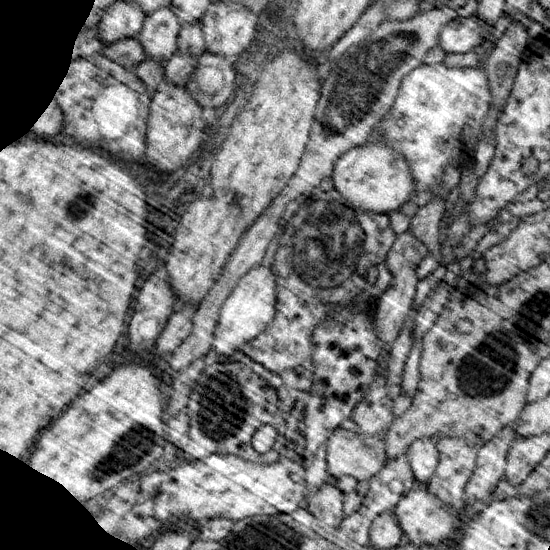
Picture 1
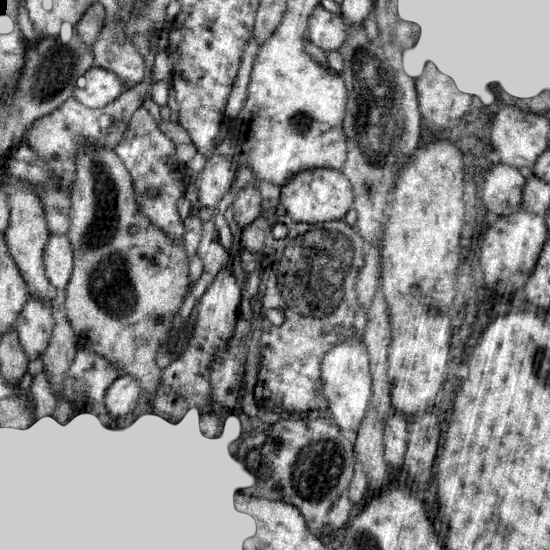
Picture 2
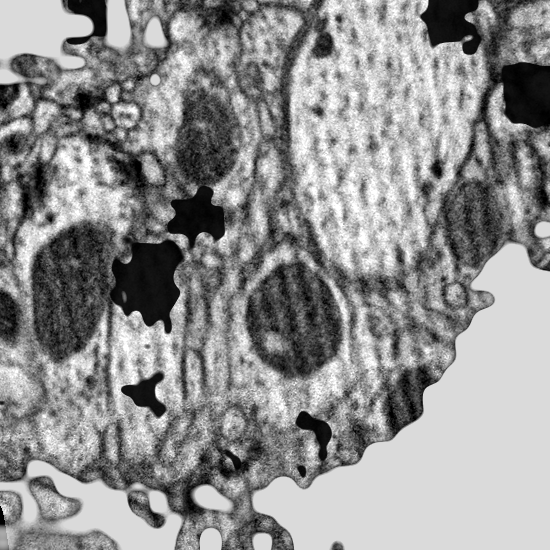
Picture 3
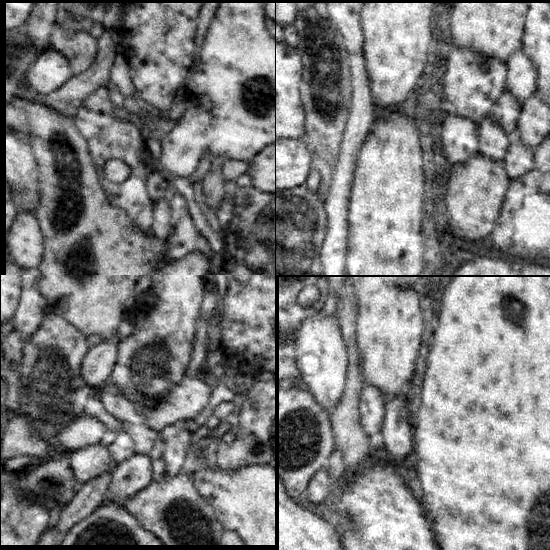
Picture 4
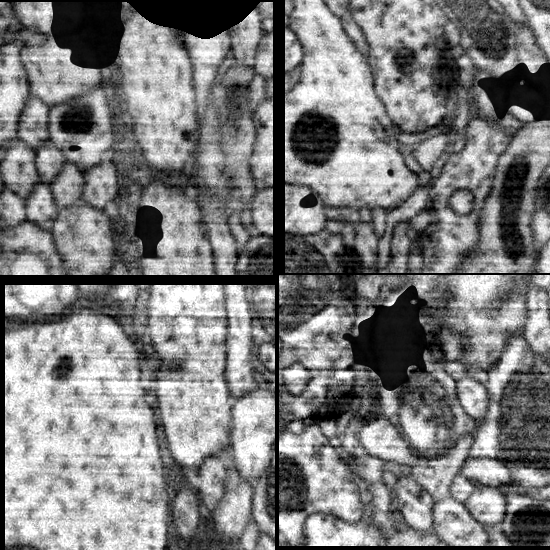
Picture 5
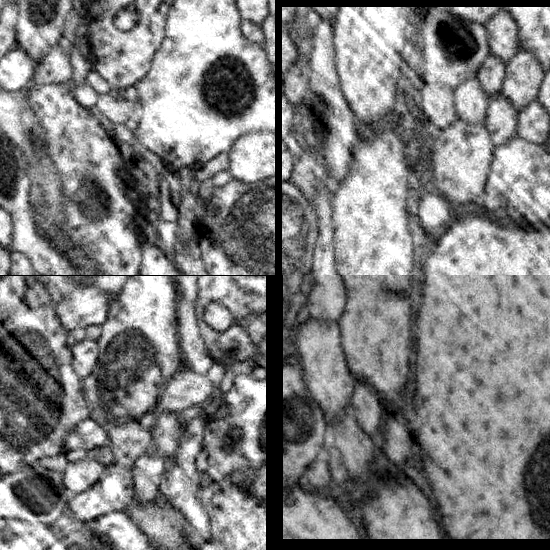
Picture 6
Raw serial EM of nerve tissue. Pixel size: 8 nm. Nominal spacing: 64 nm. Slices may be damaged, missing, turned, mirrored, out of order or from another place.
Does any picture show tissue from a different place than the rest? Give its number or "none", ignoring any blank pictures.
3

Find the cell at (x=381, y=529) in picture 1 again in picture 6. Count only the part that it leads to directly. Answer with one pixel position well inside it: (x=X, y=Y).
(x=81, y=477)

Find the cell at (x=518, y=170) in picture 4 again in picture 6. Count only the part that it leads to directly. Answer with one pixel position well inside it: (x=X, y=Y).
(x=501, y=124)

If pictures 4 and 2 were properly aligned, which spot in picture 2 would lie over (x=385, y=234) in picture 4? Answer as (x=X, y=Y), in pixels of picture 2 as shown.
(x=421, y=273)

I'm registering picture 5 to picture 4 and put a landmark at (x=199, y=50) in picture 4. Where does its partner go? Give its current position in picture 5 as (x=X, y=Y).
(x=371, y=87)

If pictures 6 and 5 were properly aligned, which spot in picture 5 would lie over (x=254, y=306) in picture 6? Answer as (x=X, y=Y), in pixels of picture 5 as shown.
(x=296, y=360)

